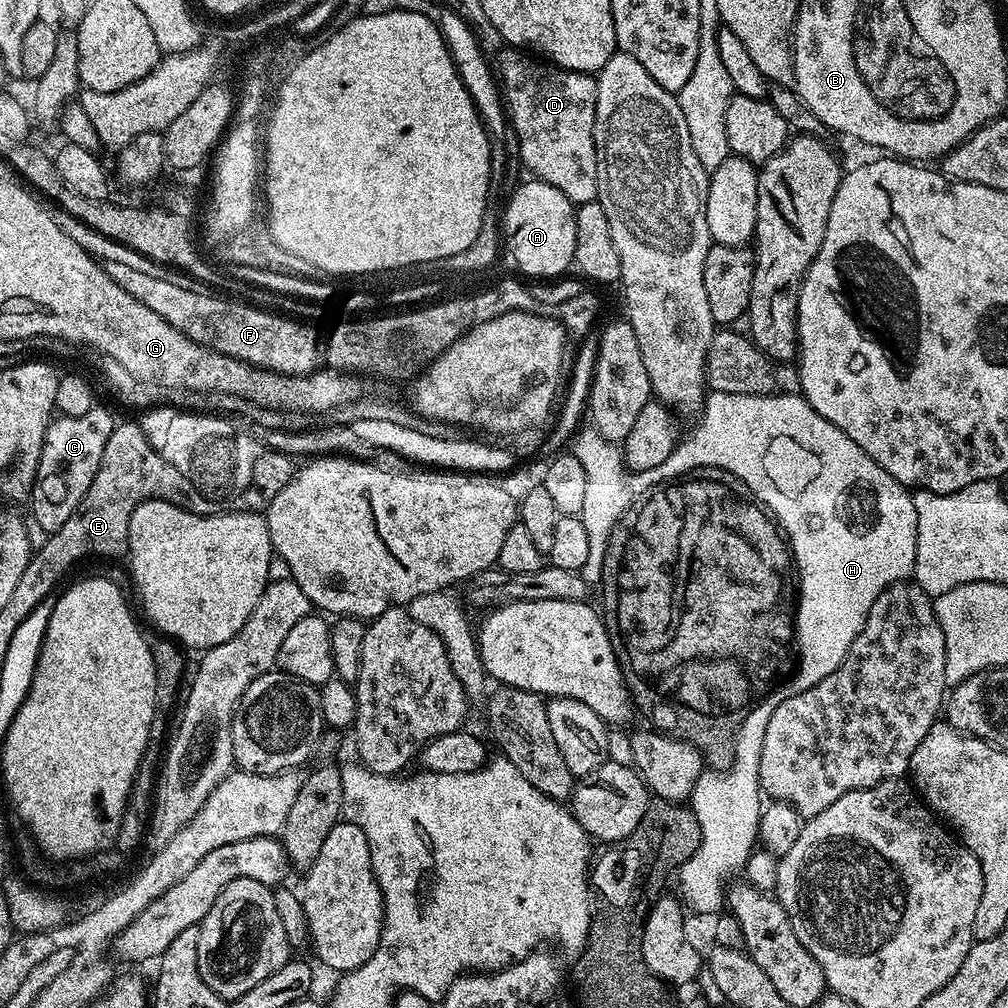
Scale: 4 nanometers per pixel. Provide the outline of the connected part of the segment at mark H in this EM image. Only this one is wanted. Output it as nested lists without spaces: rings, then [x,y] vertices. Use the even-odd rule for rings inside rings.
[[[709,391],[698,419],[700,421],[697,422],[696,429],[693,430],[692,434],[686,440],[681,439],[677,443],[676,449],[672,451],[670,458],[666,458],[666,462],[662,462],[662,466],[654,466],[641,472],[629,470],[624,465],[623,451],[617,445],[603,440],[597,434],[595,428],[591,426],[577,431],[574,437],[574,445],[576,444],[574,455],[578,458],[578,462],[582,462],[582,470],[586,474],[586,502],[582,502],[582,510],[580,511],[579,517],[580,521],[586,526],[587,536],[590,537],[590,554],[586,558],[586,566],[580,568],[579,574],[590,586],[599,585],[604,579],[604,555],[608,549],[608,538],[612,535],[612,529],[623,518],[629,506],[635,504],[637,499],[643,497],[649,490],[655,489],[665,482],[672,482],[677,478],[683,478],[696,468],[721,468],[738,477],[748,487],[748,491],[752,493],[753,497],[779,522],[787,541],[790,543],[790,551],[794,557],[794,564],[798,571],[798,607],[796,609],[794,638],[798,647],[798,656],[800,652],[800,670],[794,673],[788,681],[785,679],[779,686],[773,687],[763,700],[756,701],[751,708],[745,711],[742,726],[736,732],[734,762],[725,772],[705,770],[698,778],[698,782],[694,786],[690,797],[690,807],[698,818],[698,826],[700,827],[700,845],[698,846],[698,850],[694,850],[694,854],[688,861],[681,864],[678,869],[680,888],[684,891],[685,897],[683,896],[683,899],[686,901],[686,904],[686,899],[688,899],[688,904],[694,911],[712,912],[711,914],[716,914],[726,904],[726,885],[724,886],[724,883],[736,871],[739,873],[745,867],[747,860],[758,844],[760,813],[762,811],[762,803],[760,804],[760,800],[762,801],[762,793],[760,791],[760,763],[762,762],[762,741],[766,739],[766,726],[770,723],[770,718],[774,715],[776,707],[782,702],[786,702],[786,698],[794,698],[794,694],[802,694],[802,690],[810,690],[810,686],[818,686],[818,682],[822,682],[822,678],[834,674],[834,670],[838,670],[838,666],[842,666],[842,662],[846,658],[846,654],[850,650],[854,638],[858,638],[858,634],[864,631],[864,623],[866,622],[870,608],[877,601],[882,590],[889,588],[892,584],[903,583],[913,575],[916,569],[917,558],[917,510],[914,509],[914,502],[912,501],[909,489],[897,482],[890,474],[886,474],[886,470],[882,470],[882,466],[878,466],[878,462],[874,462],[874,458],[870,458],[870,454],[866,454],[866,450],[862,450],[862,446],[858,446],[858,442],[854,442],[854,438],[842,434],[842,430],[838,430],[838,426],[834,426],[834,422],[826,422],[826,418],[822,418],[822,414],[818,414],[818,410],[814,410],[814,406],[810,406],[810,402],[806,402],[803,395],[773,394],[770,396],[751,396],[750,394],[726,394],[725,392]]]

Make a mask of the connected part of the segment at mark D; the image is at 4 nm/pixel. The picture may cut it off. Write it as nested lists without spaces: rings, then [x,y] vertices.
[[[508,50],[508,53],[500,60],[498,64],[498,80],[502,85],[502,100],[506,105],[506,116],[510,121],[510,128],[516,131],[516,144],[520,147],[520,160],[529,168],[531,175],[537,180],[545,180],[550,186],[558,186],[566,198],[570,198],[573,205],[593,203],[598,197],[598,162],[596,161],[596,147],[594,146],[594,110],[596,109],[596,76],[587,72],[571,72],[565,68],[558,68],[551,62],[539,64],[531,55],[523,56],[523,51]]]

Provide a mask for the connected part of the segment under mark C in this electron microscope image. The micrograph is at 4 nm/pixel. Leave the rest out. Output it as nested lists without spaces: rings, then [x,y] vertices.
[[[94,406],[81,416],[57,415],[48,425],[30,497],[30,516],[37,519],[49,534],[59,530],[74,514],[74,510],[78,510],[86,490],[90,490],[94,482],[94,474],[98,474],[102,450],[106,450],[106,442],[116,425],[117,421],[112,420],[111,414],[100,406]]]

